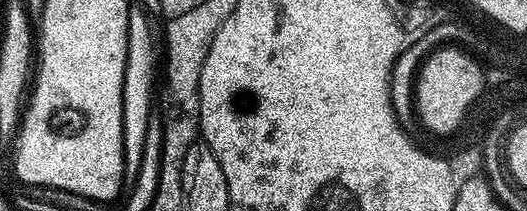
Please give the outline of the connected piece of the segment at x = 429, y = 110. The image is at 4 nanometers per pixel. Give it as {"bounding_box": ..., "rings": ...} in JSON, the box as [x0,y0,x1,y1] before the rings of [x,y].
{"bounding_box":[416,46,480,133],"rings":[[[442,46],[431,51],[422,60],[416,72],[416,116],[425,117],[431,133],[454,128],[459,117],[463,116],[466,104],[470,102],[471,98],[474,97],[474,93],[477,92],[479,83],[480,69],[475,68],[466,50],[458,46]]]}

